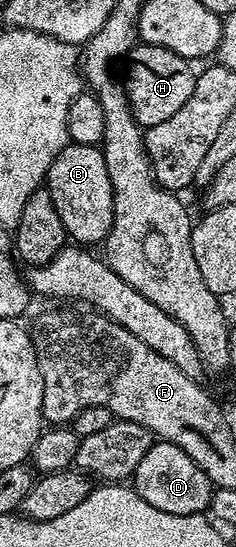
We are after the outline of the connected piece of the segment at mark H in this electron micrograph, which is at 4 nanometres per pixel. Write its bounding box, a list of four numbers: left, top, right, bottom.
[123,43,197,129]

